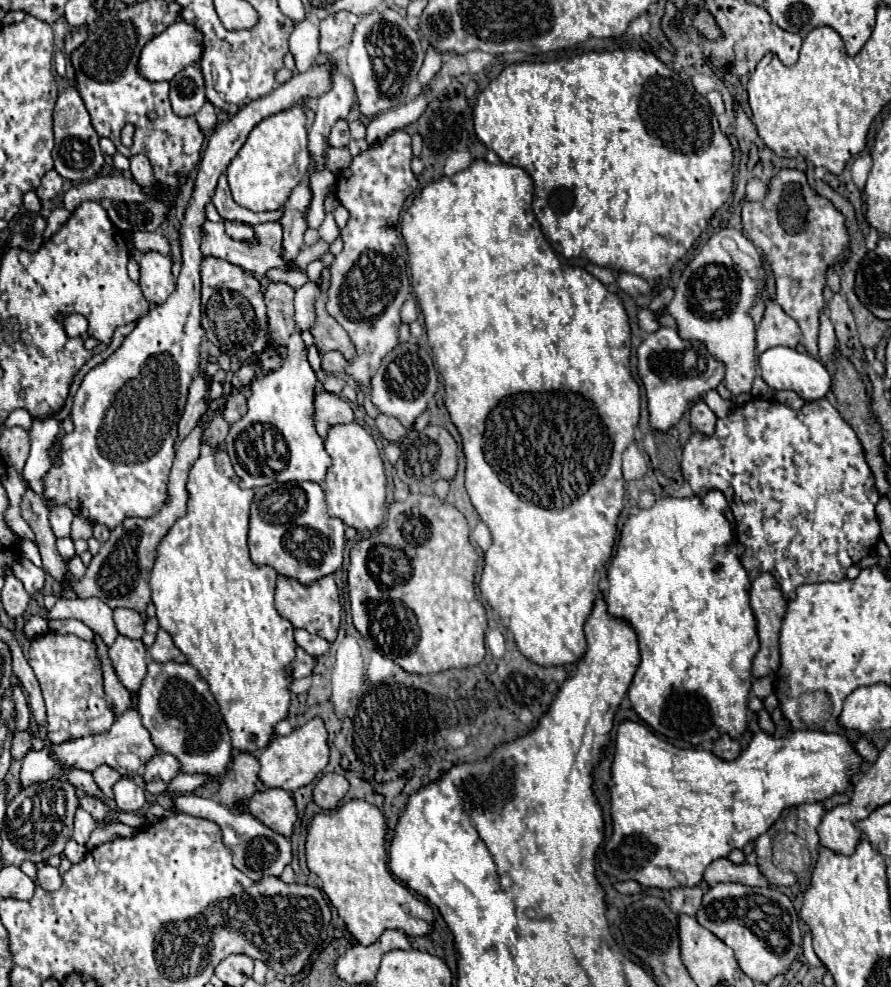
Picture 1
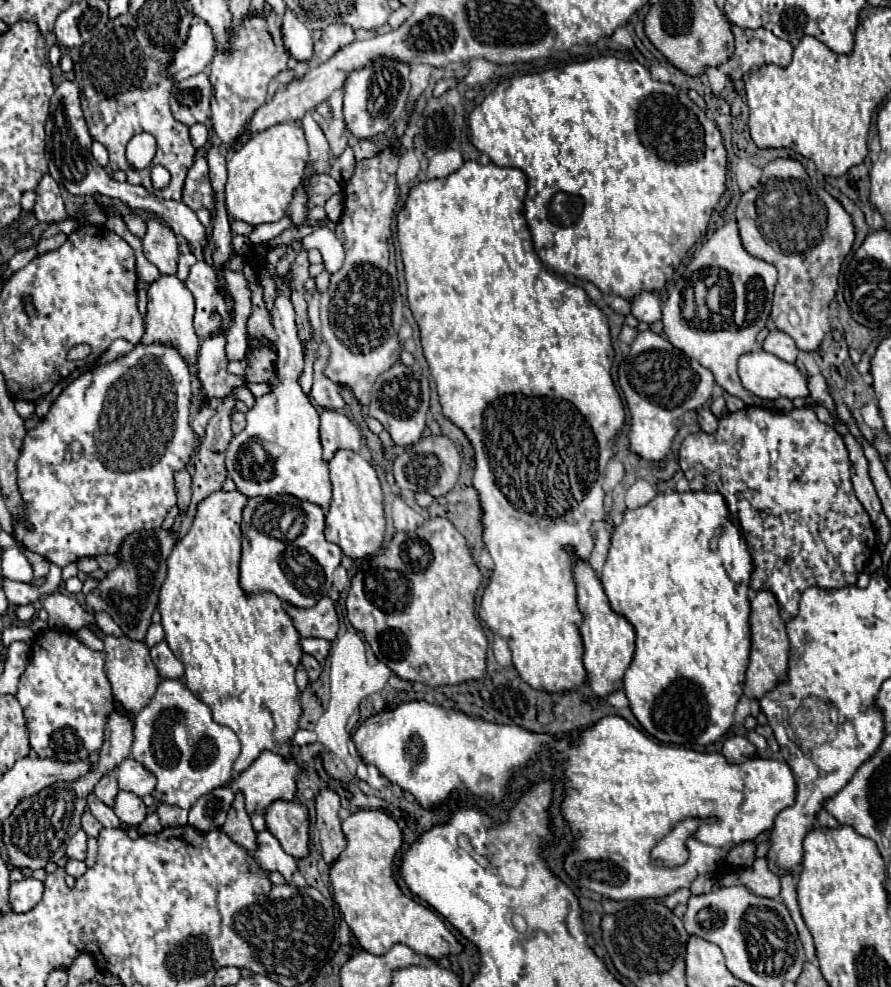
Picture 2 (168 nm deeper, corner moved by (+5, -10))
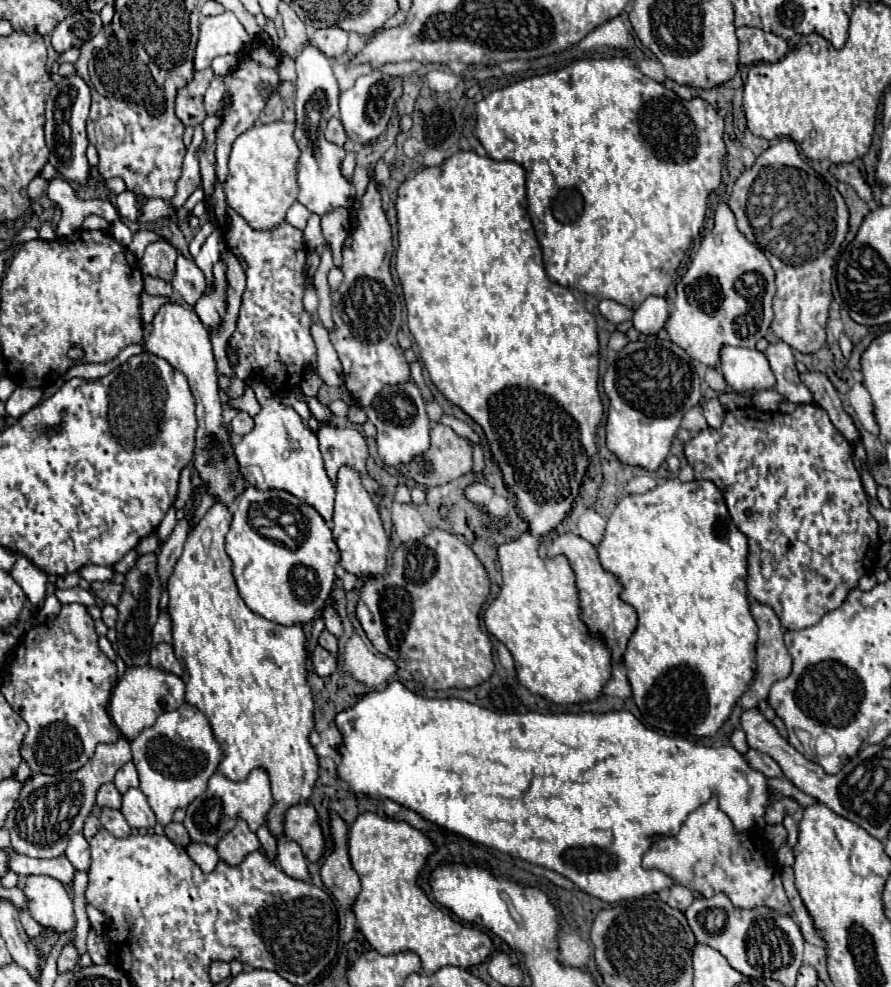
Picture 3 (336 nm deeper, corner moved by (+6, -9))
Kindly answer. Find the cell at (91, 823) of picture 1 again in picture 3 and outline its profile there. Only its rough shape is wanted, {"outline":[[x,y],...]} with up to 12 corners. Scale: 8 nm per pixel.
{"outline":[[82,833],[70,837],[66,857],[78,871],[90,869],[90,847]]}

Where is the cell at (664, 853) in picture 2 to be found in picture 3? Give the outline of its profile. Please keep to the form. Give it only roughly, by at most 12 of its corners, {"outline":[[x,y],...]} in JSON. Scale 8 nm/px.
{"outline":[[712,795],[642,867],[794,917],[782,871]]}

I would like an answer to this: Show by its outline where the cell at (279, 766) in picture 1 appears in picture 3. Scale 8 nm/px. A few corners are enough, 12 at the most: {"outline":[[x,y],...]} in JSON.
{"outline":[[264,769],[214,773],[186,809],[194,843],[216,847],[236,825],[264,825],[274,799]]}

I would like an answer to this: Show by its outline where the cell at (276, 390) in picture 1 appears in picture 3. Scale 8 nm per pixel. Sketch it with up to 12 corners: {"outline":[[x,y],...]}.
{"outline":[[264,379],[236,445],[258,489],[284,489],[332,521],[318,437]]}

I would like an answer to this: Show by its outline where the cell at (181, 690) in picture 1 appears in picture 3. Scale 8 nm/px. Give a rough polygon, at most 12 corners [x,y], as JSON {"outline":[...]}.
{"outline":[[196,707],[132,741],[158,823],[206,791],[222,759]]}

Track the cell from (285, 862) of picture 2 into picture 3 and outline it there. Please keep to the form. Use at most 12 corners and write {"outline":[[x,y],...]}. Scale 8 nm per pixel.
{"outline":[[278,841],[278,865],[286,875],[310,881],[298,843]]}

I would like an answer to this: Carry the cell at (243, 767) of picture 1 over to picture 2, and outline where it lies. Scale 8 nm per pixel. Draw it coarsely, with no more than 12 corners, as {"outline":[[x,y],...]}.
{"outline":[[235,794],[223,832],[255,848],[255,830],[245,812],[243,794]]}

